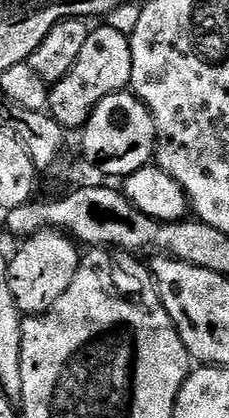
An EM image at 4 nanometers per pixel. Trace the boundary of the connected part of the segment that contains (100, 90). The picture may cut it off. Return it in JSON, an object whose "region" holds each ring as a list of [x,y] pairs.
{"region":[[[109,25],[95,26],[90,32],[88,41],[76,65],[60,82],[50,87],[50,106],[48,114],[64,129],[81,129],[90,120],[94,106],[104,97],[115,95],[118,91],[129,88],[132,77],[132,45],[130,37],[120,33],[120,29],[112,29]]]}

